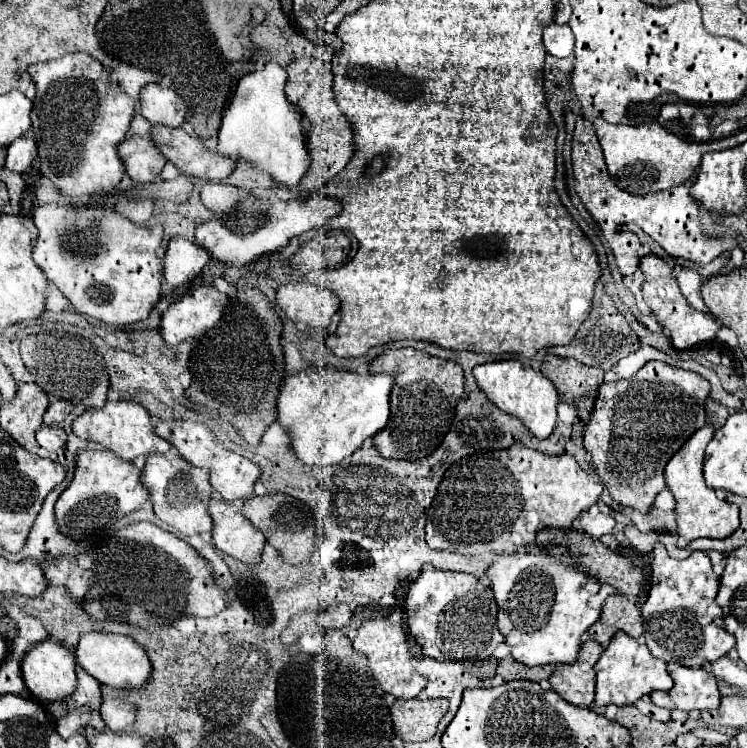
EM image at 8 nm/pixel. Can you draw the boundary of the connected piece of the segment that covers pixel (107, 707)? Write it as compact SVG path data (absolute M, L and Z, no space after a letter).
M104 699L100 705L100 715L110 731L130 731L136 719L136 707L124 699Z

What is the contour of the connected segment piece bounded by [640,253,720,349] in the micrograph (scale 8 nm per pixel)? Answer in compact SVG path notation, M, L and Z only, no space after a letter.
M650 253L650 255L642 257L640 259L640 269L646 275L646 283L642 285L644 301L656 313L658 321L670 331L672 345L676 349L692 349L692 347L696 347L700 343L708 343L708 341L714 341L716 339L716 331L720 329L718 321L710 313L696 311L694 307L688 305L686 297L682 295L682 291L678 287L676 277L672 275L672 269L658 255Z

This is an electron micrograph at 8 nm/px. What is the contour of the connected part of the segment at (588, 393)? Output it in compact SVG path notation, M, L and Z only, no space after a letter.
M546 355L542 361L542 375L548 377L558 389L560 401L578 405L578 421L572 429L572 441L582 443L582 429L590 421L598 387L604 383L604 371L600 367L586 367L576 359L564 359Z

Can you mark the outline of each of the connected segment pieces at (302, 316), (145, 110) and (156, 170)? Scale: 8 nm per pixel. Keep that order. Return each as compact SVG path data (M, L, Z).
M302 281L278 287L276 303L290 321L304 321L316 329L326 329L330 325L330 317L340 307L340 301L328 287Z
M148 83L140 91L140 107L140 113L150 123L160 123L166 127L182 127L188 115L180 95L174 89L162 87L158 83Z
M128 135L118 145L118 157L124 163L126 173L136 183L154 181L166 163L166 157L158 151L154 141L146 139L146 137L130 137Z

